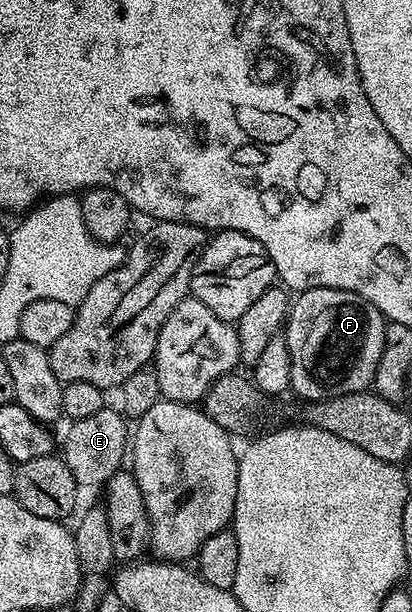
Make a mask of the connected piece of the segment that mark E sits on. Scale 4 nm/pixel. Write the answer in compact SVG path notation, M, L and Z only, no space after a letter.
M104 408L100 412L96 412L93 416L84 416L84 420L76 420L67 425L66 439L61 439L60 442L60 457L68 464L68 472L72 472L72 476L77 480L79 487L86 488L86 486L98 486L98 488L105 487L109 482L110 477L117 474L119 470L123 469L125 460L128 458L128 443L132 438L132 430L128 425L126 427L127 419L123 417L117 409Z

